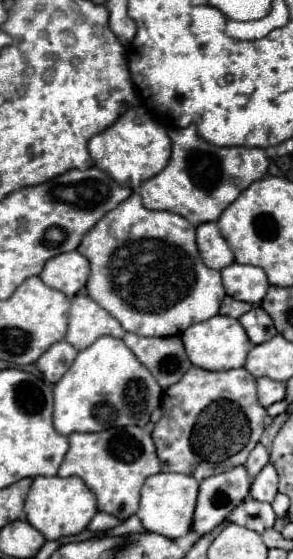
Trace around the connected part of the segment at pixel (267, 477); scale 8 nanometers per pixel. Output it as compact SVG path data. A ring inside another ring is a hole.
M271 463L253 479L251 495L257 501L273 503L273 499L277 495L277 473L275 473L275 467Z

